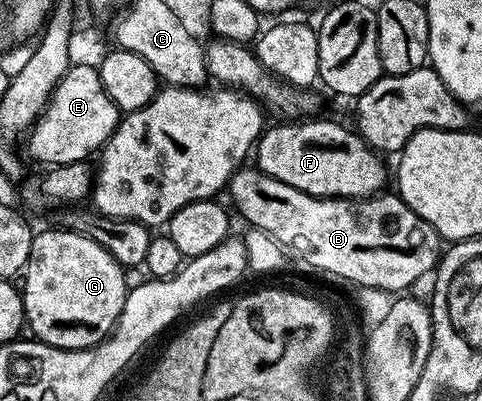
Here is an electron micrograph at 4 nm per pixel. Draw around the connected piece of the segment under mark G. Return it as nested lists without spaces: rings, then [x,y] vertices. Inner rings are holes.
[[[63,227],[63,229],[47,229],[44,233],[36,232],[32,239],[32,250],[29,251],[29,257],[25,268],[21,273],[21,296],[23,299],[23,316],[25,318],[25,325],[28,330],[32,329],[34,340],[43,341],[47,345],[52,345],[58,349],[81,349],[89,350],[94,345],[98,345],[101,341],[106,341],[111,330],[119,321],[121,311],[125,307],[125,299],[129,292],[126,285],[126,275],[124,266],[120,265],[118,261],[113,259],[113,255],[105,247],[101,247],[93,239],[89,239],[83,233],[74,233],[70,227]]]

